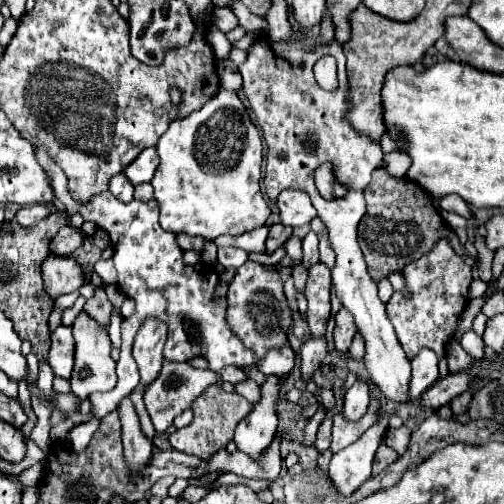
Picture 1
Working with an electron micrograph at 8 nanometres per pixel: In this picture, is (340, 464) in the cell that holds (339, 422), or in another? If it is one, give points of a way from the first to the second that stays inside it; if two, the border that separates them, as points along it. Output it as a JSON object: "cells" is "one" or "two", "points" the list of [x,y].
{"cells":"two","points":[[334,454],[355,443],[369,427],[378,422],[381,414]]}

